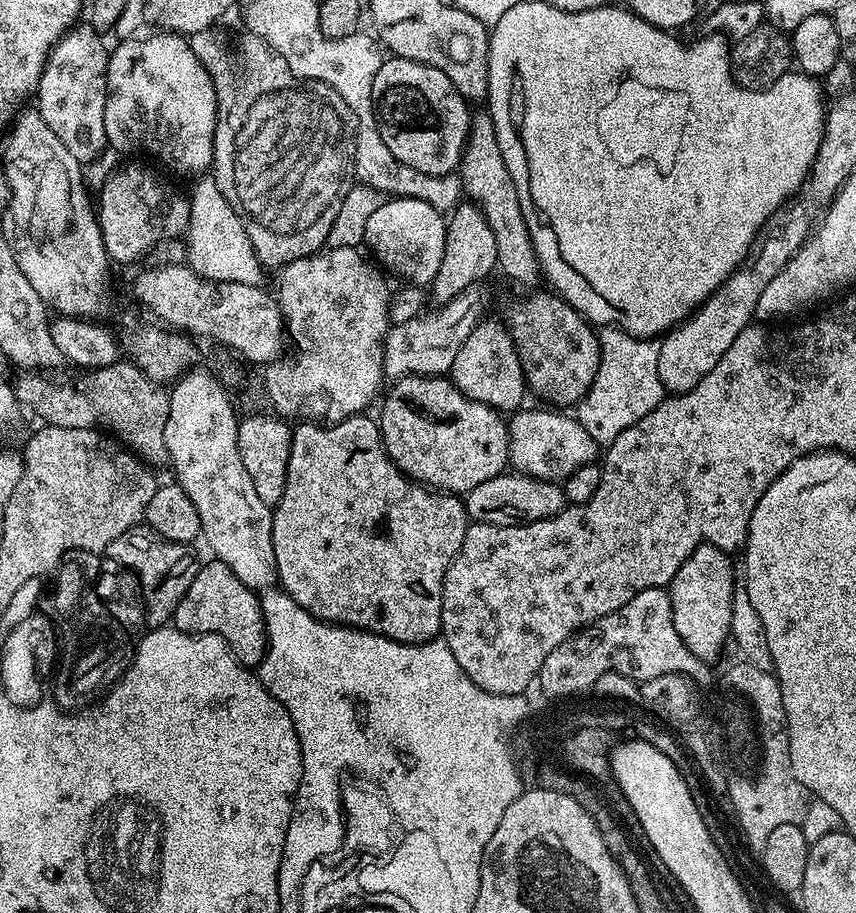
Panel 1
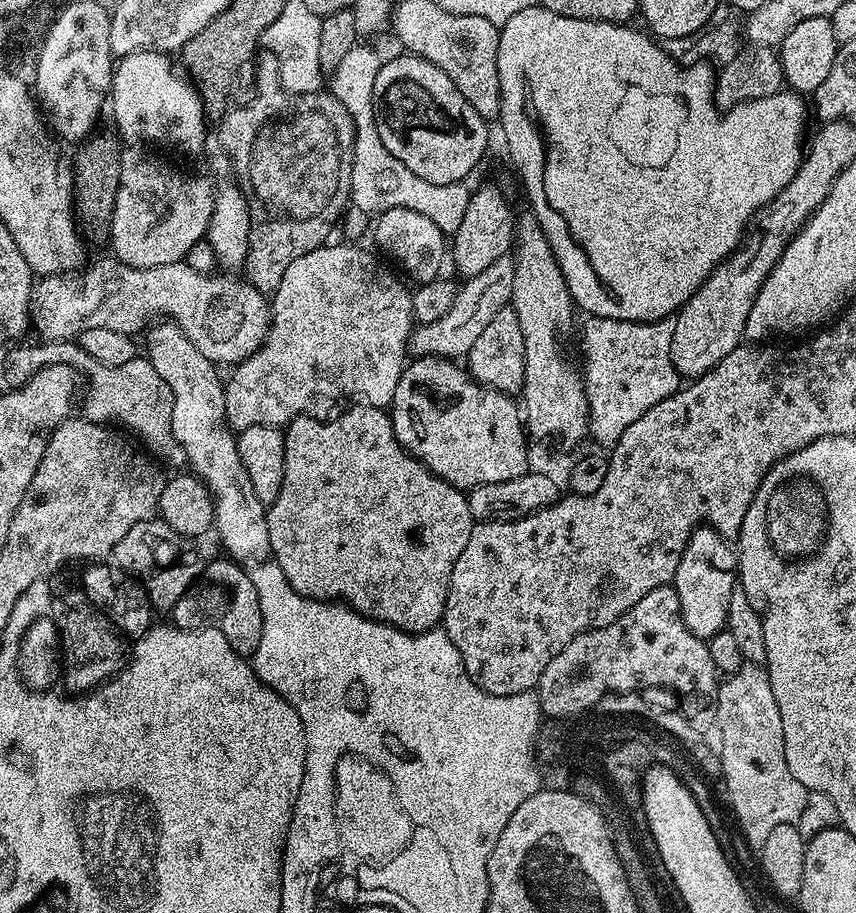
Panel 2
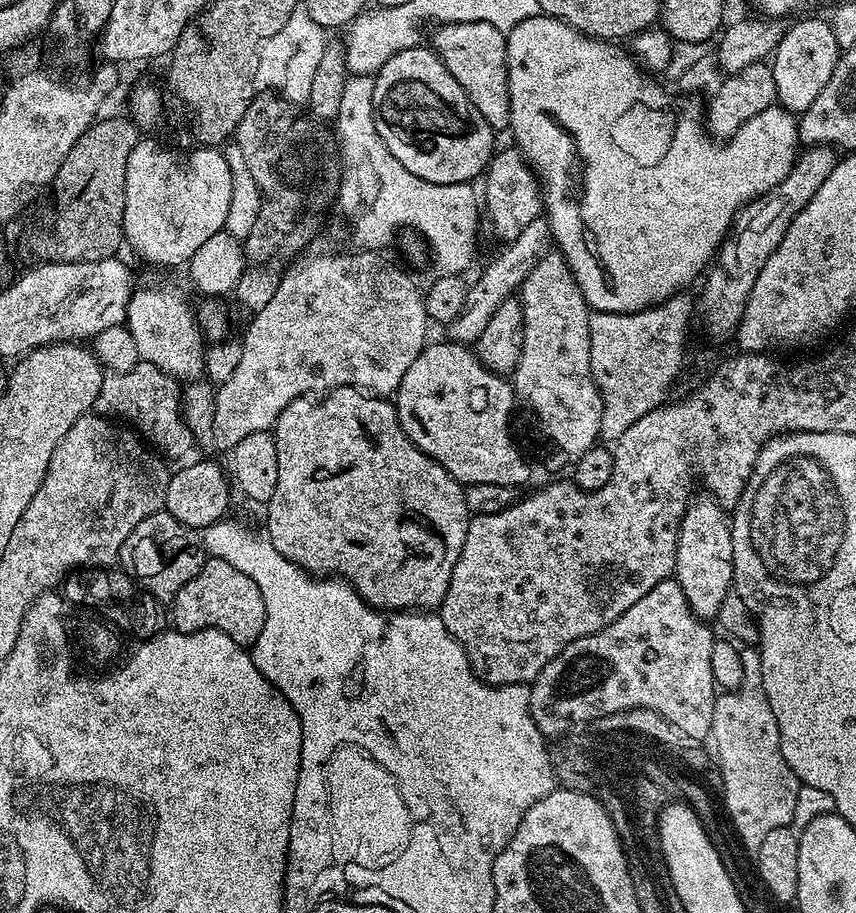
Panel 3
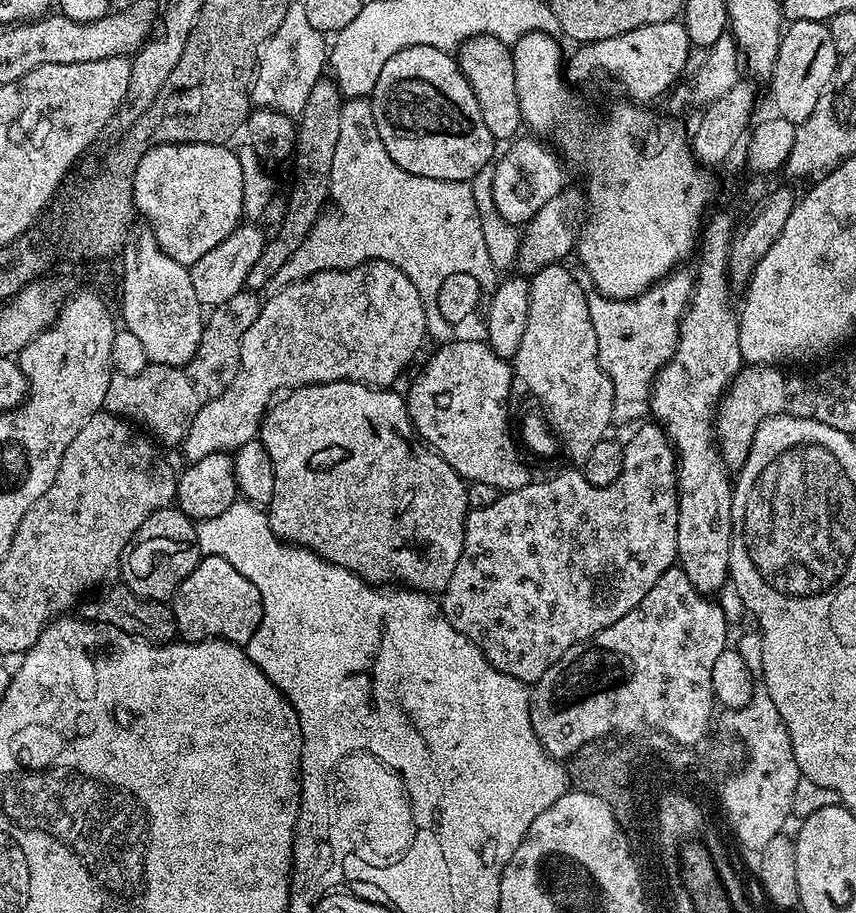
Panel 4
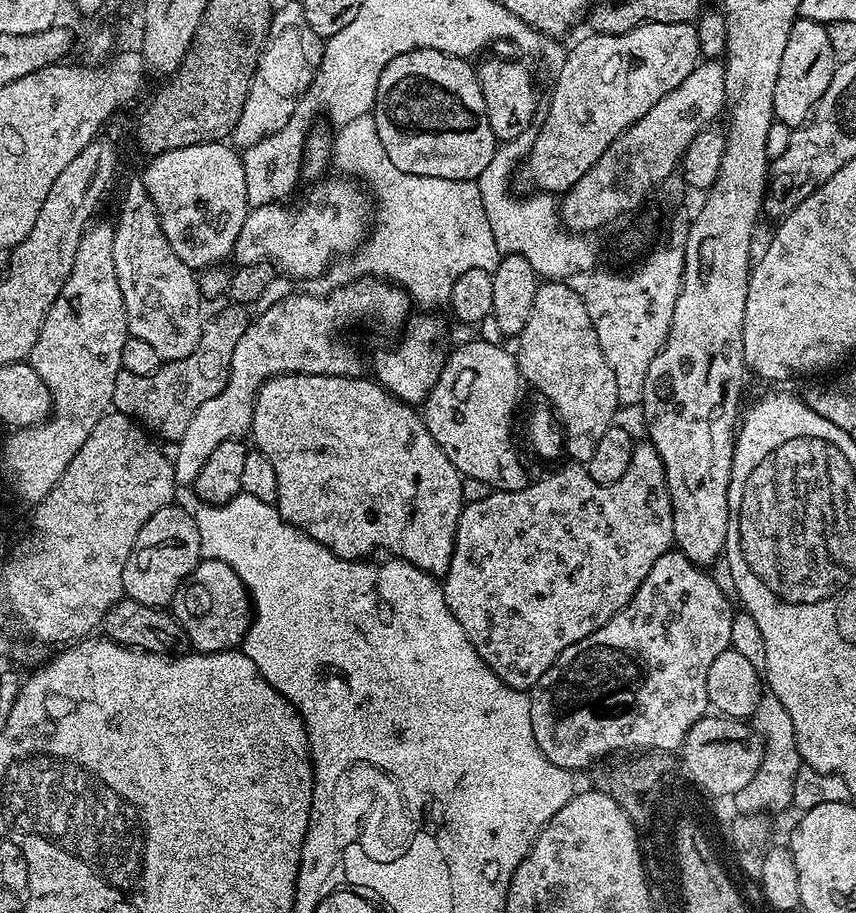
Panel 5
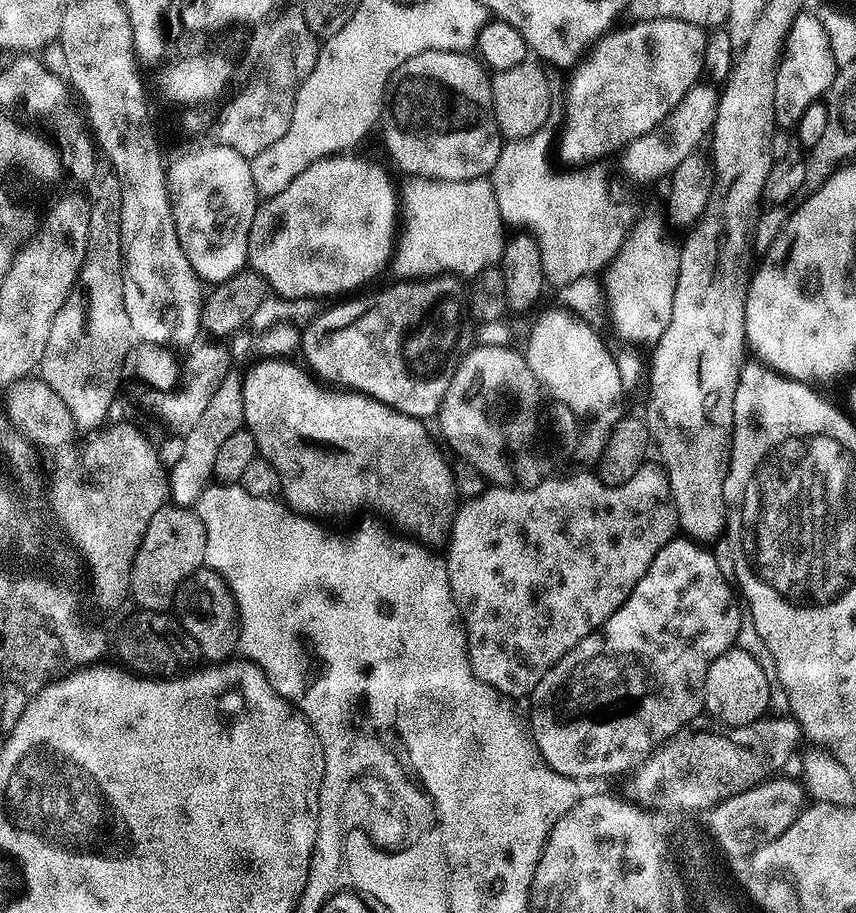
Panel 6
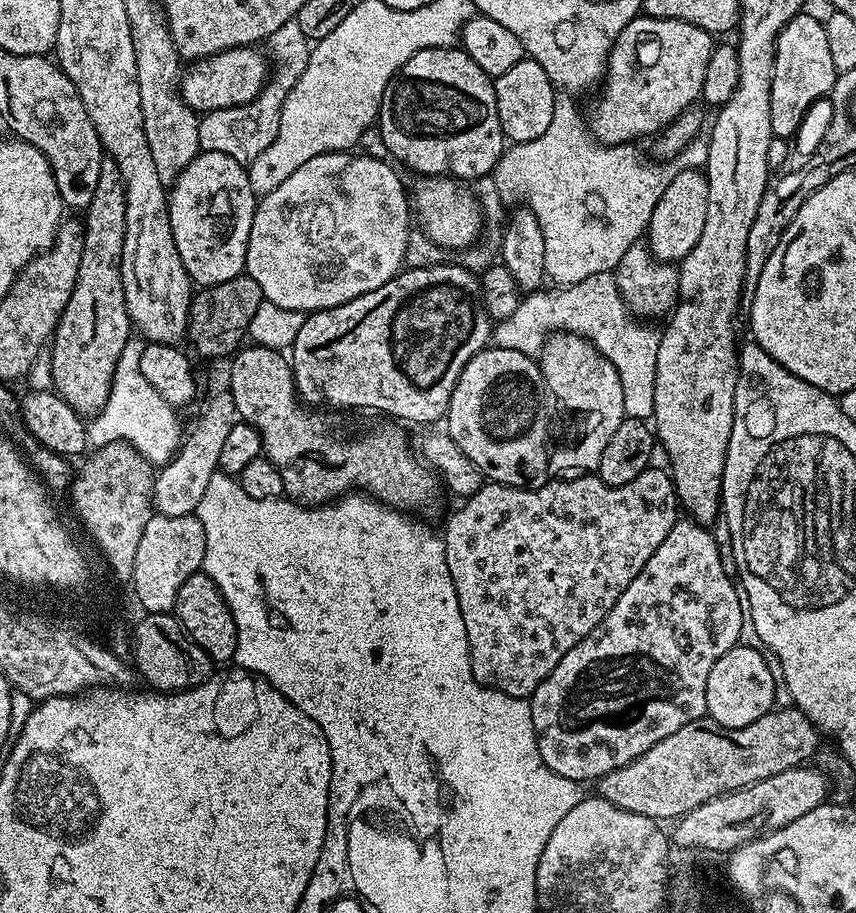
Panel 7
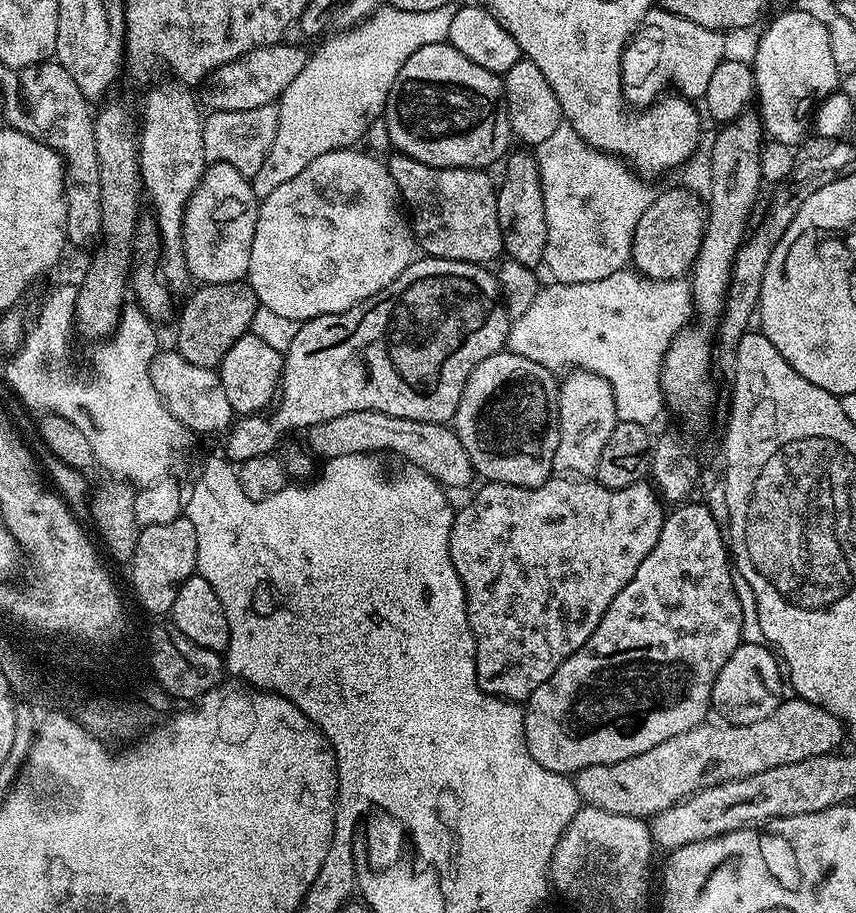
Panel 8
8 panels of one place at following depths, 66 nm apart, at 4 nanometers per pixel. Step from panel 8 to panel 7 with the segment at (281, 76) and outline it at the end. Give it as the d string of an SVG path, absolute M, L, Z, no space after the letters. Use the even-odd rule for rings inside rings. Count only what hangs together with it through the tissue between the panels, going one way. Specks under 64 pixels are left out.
M252 46L247 48L231 48L211 57L197 59L193 65L185 69L179 81L178 90L181 96L189 106L200 114L250 103L261 93L270 77L269 61L266 62L265 58L258 51L260 50Z

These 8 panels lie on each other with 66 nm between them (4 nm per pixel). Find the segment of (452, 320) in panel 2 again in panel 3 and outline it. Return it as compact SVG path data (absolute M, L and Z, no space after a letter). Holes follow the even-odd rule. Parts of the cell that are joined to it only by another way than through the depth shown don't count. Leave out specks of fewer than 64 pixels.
M545 217L534 219L527 224L526 229L518 238L509 241L504 246L500 255L494 257L481 272L480 276L469 285L466 296L466 303L462 313L453 324L447 325L446 332L449 332L455 343L474 344L480 339L482 331L490 322L491 315L497 310L502 302L511 299L523 284L530 270L544 256L551 245L551 232Z

